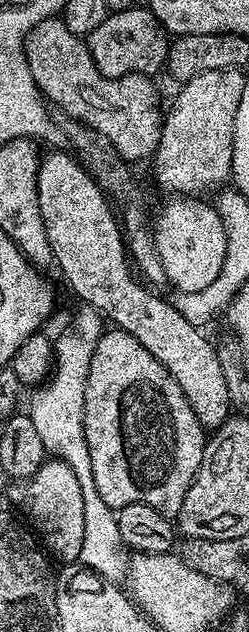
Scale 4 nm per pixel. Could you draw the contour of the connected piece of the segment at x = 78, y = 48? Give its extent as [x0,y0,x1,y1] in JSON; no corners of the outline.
[24,16,162,163]

